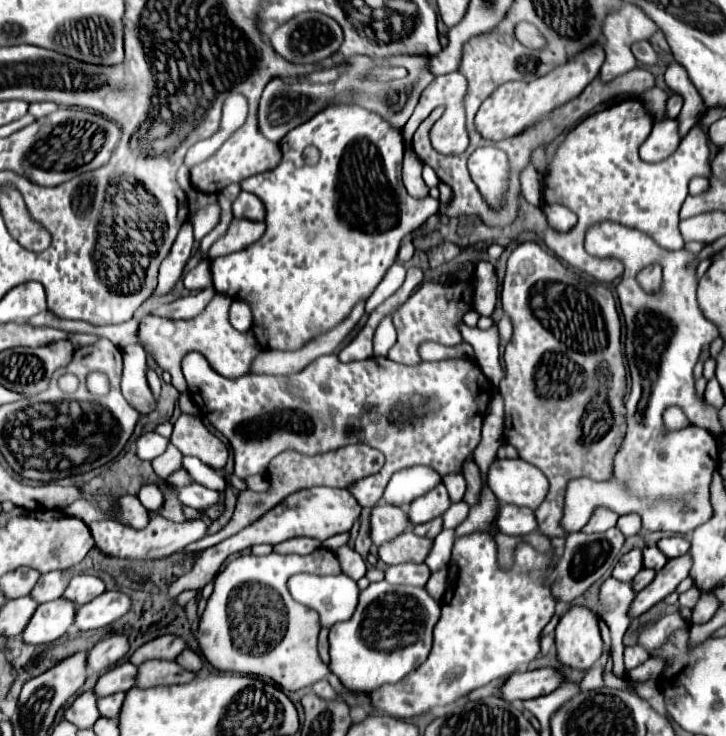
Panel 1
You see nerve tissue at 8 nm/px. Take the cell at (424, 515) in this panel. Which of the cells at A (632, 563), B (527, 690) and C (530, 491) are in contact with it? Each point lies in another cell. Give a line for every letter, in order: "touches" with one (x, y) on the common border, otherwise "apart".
A: apart
B: apart
C: apart

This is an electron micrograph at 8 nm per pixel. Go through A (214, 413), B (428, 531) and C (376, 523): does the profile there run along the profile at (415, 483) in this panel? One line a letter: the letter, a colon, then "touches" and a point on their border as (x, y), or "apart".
A: touches (406, 468)
B: apart
C: touches (394, 504)

